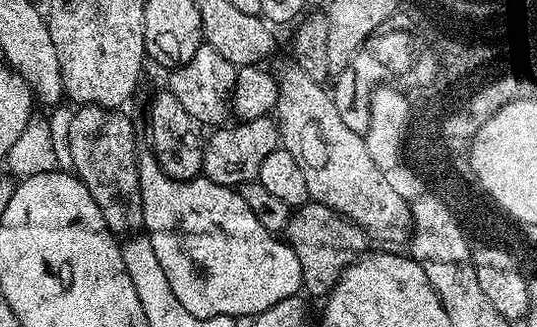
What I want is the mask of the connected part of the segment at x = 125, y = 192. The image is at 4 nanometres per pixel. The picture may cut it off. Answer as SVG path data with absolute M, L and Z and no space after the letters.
M111 107L75 108L68 123L68 159L71 170L90 189L94 205L102 209L109 231L117 237L131 237L143 228L142 193L138 185L136 131L120 109Z

